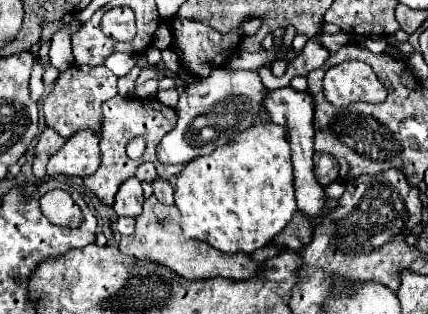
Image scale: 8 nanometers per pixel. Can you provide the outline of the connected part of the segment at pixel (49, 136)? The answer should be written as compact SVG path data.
M45 128L43 134L39 136L37 148L35 148L35 160L33 160L33 174L37 180L45 178L45 166L47 160L65 144L65 140L53 130L53 128Z

